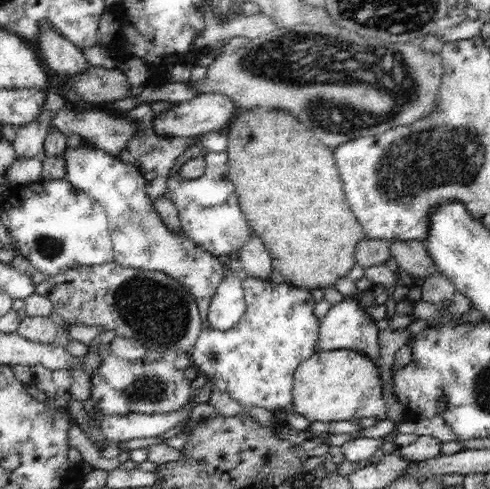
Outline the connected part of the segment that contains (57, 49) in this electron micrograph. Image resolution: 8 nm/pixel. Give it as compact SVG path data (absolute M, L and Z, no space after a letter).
M50 22L39 23L37 47L44 63L52 71L65 75L65 77L71 78L87 70L88 66L92 66L84 58L81 49L64 38L60 32L54 30Z

